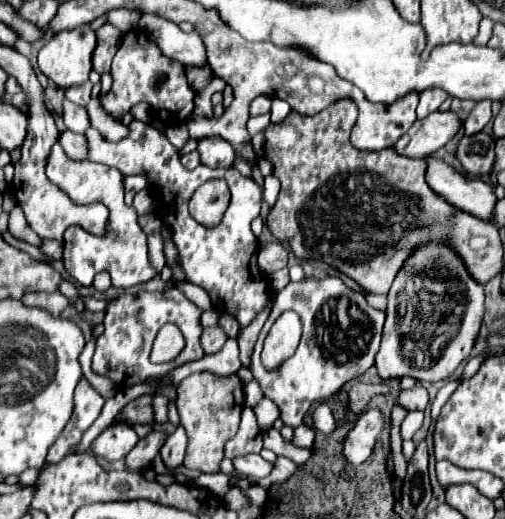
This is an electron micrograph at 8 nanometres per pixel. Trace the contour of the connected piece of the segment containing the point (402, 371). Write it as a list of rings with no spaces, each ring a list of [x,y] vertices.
[[[424,245],[410,257],[404,265],[402,273],[394,279],[394,285],[388,293],[388,309],[386,323],[382,333],[382,345],[376,353],[376,369],[382,379],[400,379],[412,377],[416,381],[442,381],[454,375],[458,365],[468,359],[480,325],[484,319],[484,285],[478,285],[470,275],[466,275],[466,267],[458,261],[458,255],[446,245]]]

